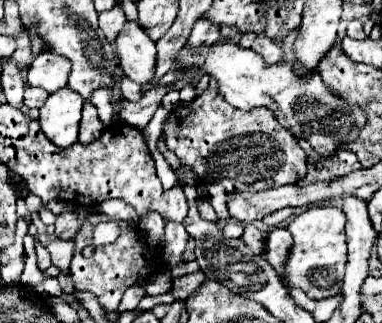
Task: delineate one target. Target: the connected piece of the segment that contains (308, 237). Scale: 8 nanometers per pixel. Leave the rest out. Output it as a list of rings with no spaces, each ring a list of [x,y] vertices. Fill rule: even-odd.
[[[313,206],[299,214],[287,230],[291,232],[295,246],[287,260],[287,282],[293,288],[301,288],[309,298],[321,300],[335,296],[343,284],[345,264],[347,264],[347,244],[345,244],[345,216],[333,206]]]

